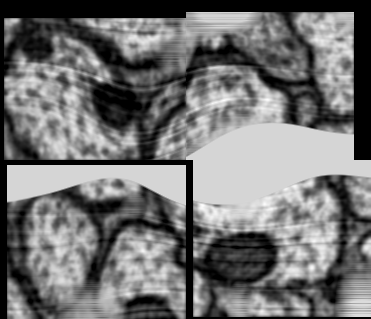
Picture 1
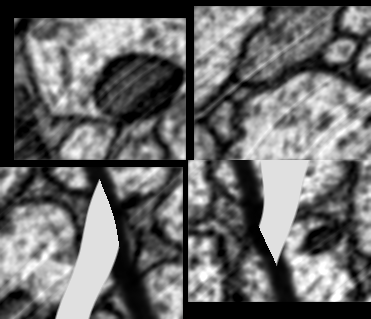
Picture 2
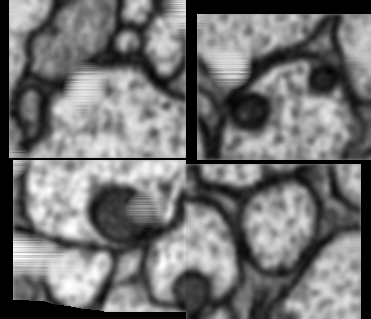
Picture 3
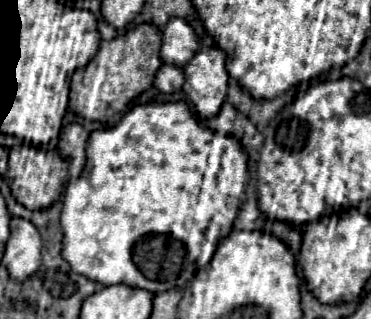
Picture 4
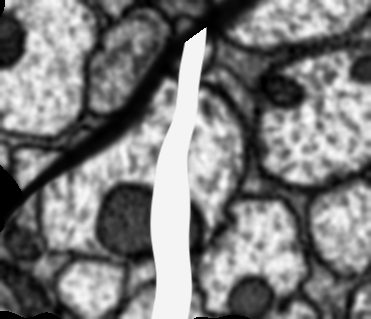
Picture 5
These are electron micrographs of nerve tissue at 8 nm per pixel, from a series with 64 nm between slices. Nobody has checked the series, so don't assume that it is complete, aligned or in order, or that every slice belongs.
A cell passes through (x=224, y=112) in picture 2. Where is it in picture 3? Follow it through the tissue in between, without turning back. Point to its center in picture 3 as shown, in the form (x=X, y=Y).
(x=30, y=106)

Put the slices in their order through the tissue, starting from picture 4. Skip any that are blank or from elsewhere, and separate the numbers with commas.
4, 3, 1, 5, 2

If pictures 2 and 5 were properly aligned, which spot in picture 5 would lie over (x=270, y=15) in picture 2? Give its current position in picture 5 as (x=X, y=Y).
(x=101, y=34)

